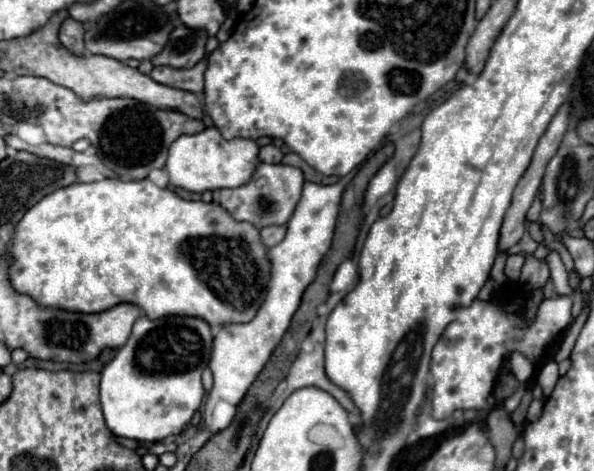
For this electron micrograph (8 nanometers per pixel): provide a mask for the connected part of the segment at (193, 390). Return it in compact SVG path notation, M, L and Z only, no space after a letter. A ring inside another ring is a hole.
M140 317L134 323L132 335L126 341L124 347L120 347L110 363L102 369L102 381L100 381L100 401L102 411L108 429L118 437L128 437L134 441L144 443L158 443L166 437L182 433L182 429L192 421L194 413L198 411L202 399L204 399L204 387L202 387L202 369L210 361L210 349L212 349L212 329L206 321L196 317L164 317L158 321L150 321L146 317ZM166 339L178 339L180 343L168 345Z

